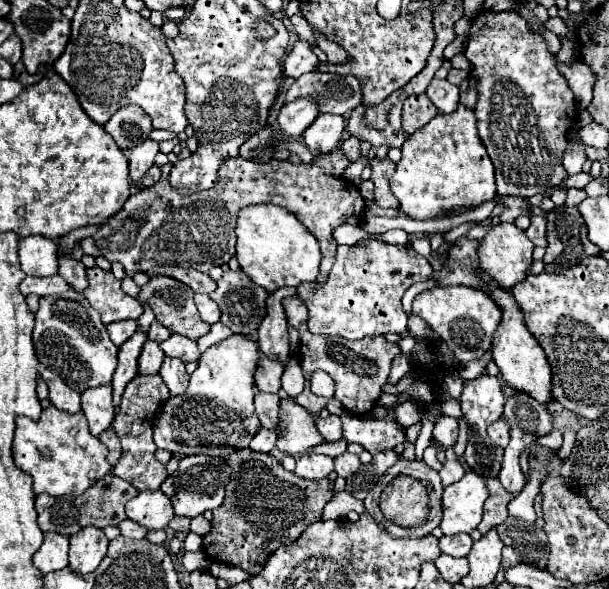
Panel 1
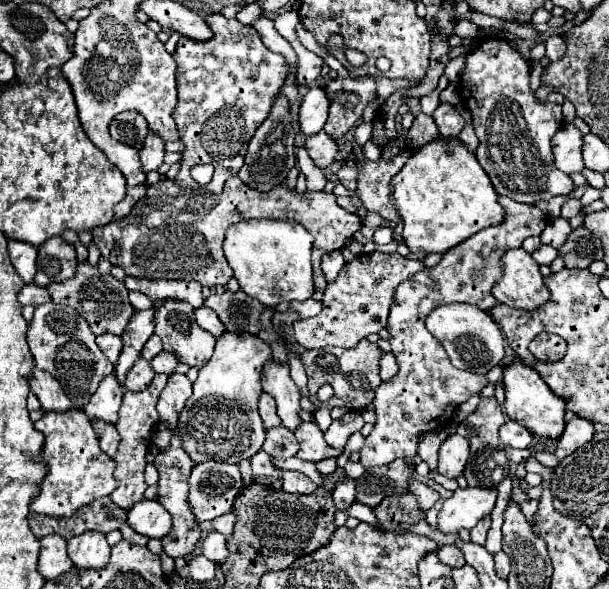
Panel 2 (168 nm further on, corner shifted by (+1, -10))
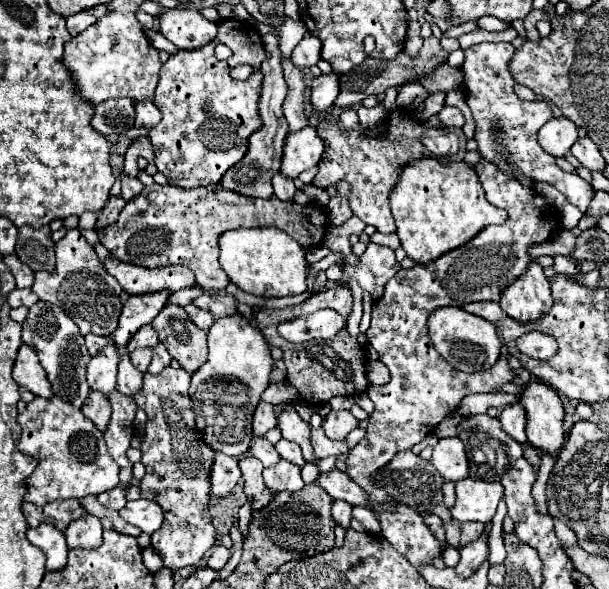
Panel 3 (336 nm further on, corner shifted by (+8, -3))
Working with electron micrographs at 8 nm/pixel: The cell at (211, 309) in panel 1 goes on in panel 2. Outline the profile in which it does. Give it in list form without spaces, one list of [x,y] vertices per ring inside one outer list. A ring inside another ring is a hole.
[[[201,306],[201,308],[195,310],[195,320],[197,320],[197,324],[199,324],[203,330],[207,330],[209,334],[213,334],[215,338],[219,338],[219,336],[225,332],[223,322],[221,322],[221,320],[217,318],[217,314],[215,314],[211,308],[207,308],[207,306]]]

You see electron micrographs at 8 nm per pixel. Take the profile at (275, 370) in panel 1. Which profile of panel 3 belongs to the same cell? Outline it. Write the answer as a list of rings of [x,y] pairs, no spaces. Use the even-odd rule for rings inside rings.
[[[262,401],[262,403],[256,407],[256,413],[254,413],[254,423],[252,423],[254,435],[264,435],[264,433],[270,431],[272,427],[276,427],[274,405]]]

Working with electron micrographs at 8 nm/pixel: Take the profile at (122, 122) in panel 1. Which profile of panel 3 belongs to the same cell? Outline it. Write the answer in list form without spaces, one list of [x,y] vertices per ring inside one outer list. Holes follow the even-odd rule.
[[[108,99],[94,107],[92,127],[106,135],[122,135],[134,127],[134,103],[132,99]]]

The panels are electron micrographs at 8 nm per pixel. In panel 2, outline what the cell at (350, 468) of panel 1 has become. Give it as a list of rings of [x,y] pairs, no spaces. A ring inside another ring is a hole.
[[[345,478],[345,482],[341,482],[335,492],[333,492],[333,502],[335,506],[345,512],[351,504],[355,504],[355,484],[351,478]]]

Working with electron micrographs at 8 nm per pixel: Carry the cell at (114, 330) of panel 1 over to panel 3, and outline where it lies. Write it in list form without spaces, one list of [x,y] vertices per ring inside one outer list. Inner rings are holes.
[[[88,333],[88,335],[86,335],[86,343],[88,343],[88,351],[90,351],[92,355],[98,355],[98,353],[108,345],[108,337],[100,337],[100,335]]]

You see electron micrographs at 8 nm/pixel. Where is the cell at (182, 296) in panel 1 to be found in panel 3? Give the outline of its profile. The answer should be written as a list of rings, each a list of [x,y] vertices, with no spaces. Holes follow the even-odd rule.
[[[166,303],[154,317],[152,327],[158,333],[160,343],[188,373],[194,373],[206,361],[206,331],[202,331],[188,319],[184,307]]]

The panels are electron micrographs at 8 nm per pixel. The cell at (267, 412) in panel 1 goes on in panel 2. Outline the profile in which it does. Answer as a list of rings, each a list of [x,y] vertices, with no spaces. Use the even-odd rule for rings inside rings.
[[[285,426],[267,430],[267,438],[263,450],[277,458],[289,458],[299,452],[299,442],[295,442],[295,434],[285,430]]]

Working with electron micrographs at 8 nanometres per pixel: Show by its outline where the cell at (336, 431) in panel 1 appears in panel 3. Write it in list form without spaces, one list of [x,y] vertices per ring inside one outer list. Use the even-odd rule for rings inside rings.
[[[330,411],[322,423],[326,435],[334,441],[342,441],[356,427],[358,427],[358,419],[350,411]]]

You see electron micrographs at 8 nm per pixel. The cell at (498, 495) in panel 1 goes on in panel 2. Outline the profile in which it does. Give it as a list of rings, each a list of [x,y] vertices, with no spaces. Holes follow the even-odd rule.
[[[487,516],[487,518],[483,518],[483,520],[471,530],[471,542],[483,546],[483,544],[485,544],[485,538],[487,538],[487,530],[489,530],[489,526],[491,526],[491,518]]]

